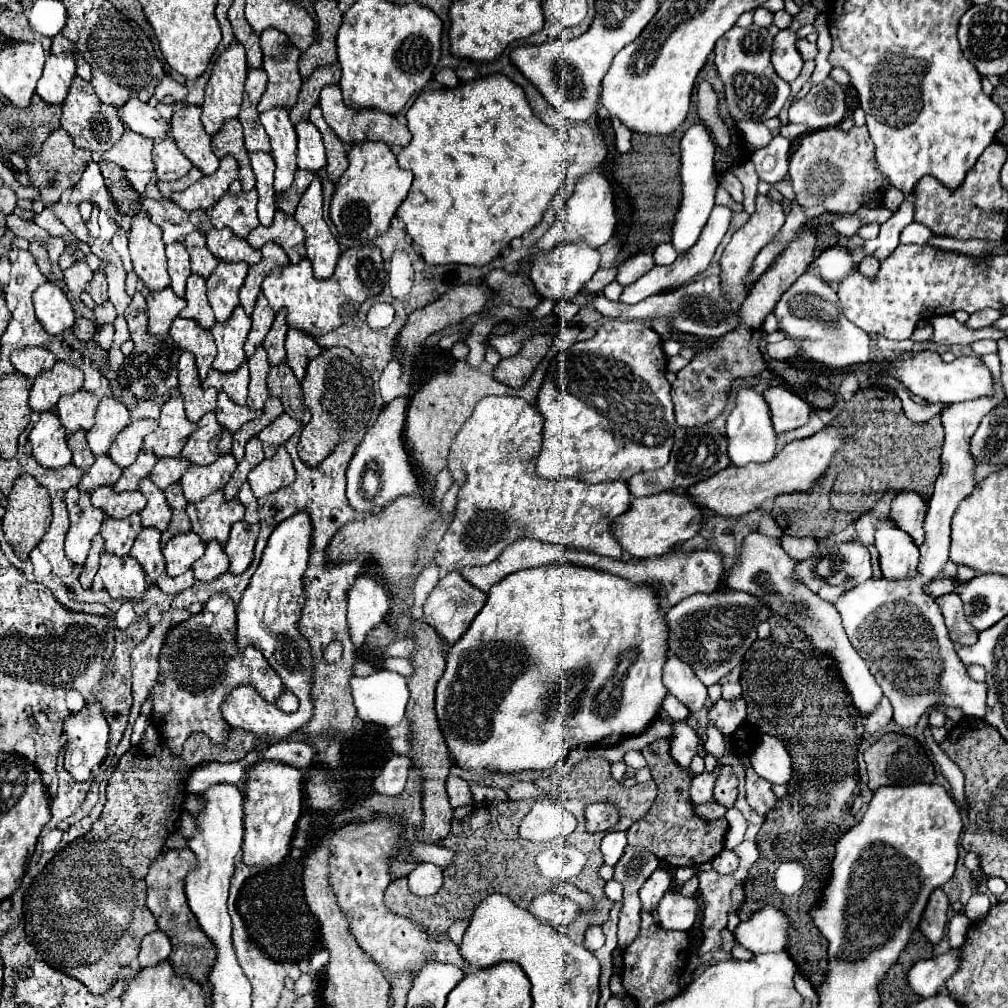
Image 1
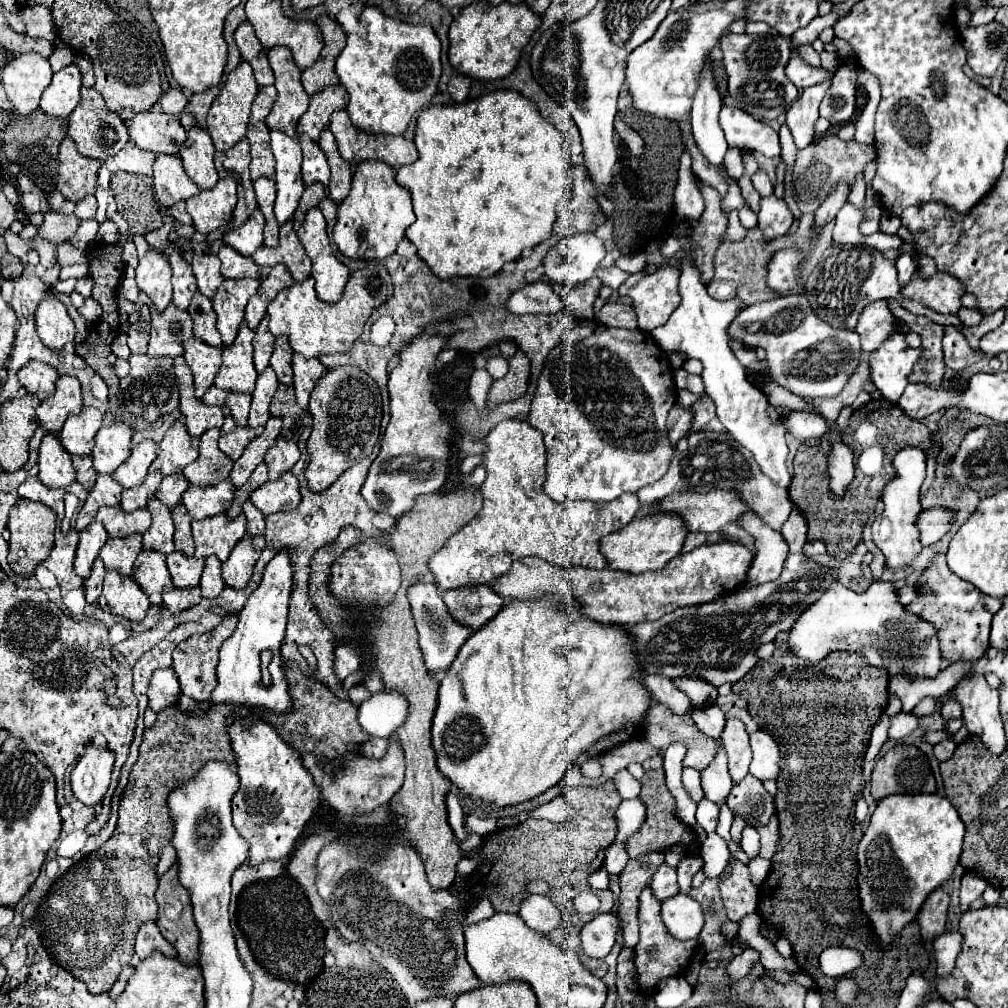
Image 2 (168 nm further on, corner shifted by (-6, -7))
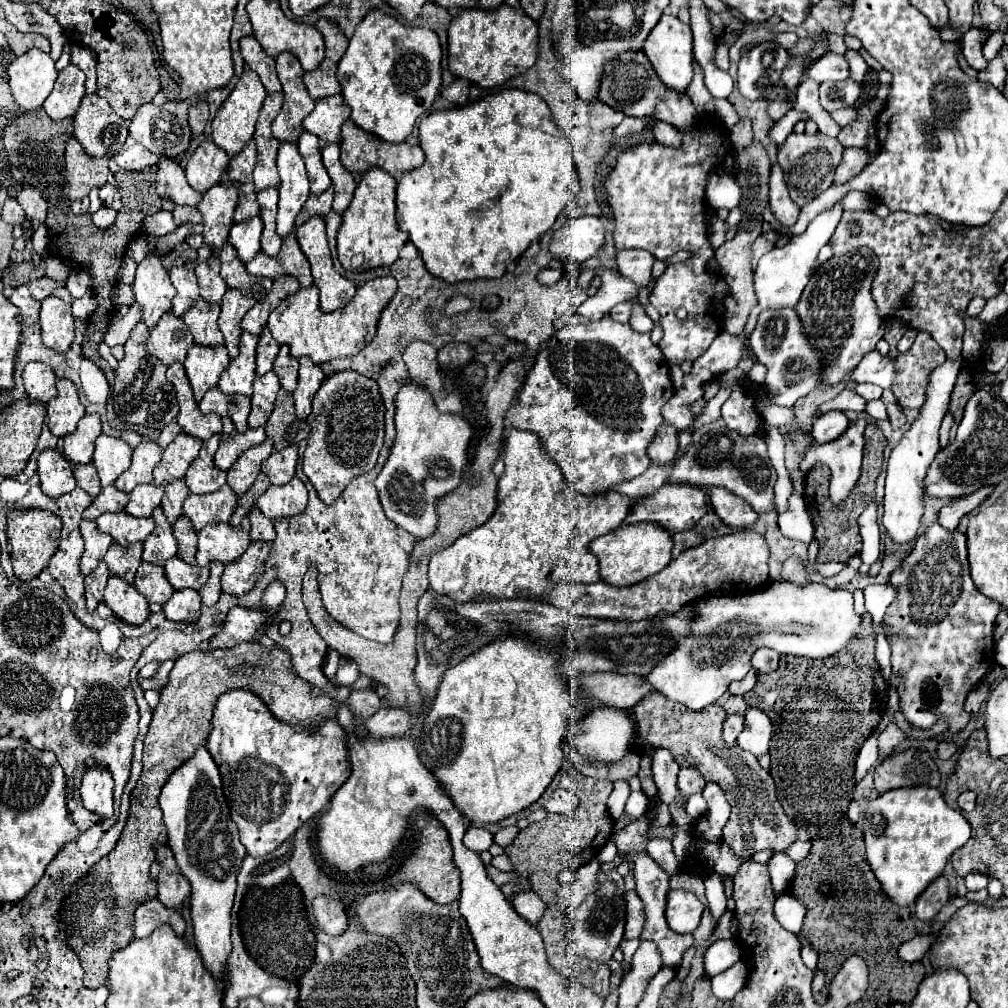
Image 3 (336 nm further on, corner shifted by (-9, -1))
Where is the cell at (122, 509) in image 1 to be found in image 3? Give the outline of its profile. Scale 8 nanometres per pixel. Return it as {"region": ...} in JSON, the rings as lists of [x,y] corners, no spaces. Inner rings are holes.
{"region":[[[106,512],[96,520],[96,524],[100,532],[110,534],[114,542],[120,544],[122,548],[128,548],[134,542],[144,542],[154,528],[152,518],[136,518],[136,516],[128,516],[126,512],[118,512],[118,514]]]}

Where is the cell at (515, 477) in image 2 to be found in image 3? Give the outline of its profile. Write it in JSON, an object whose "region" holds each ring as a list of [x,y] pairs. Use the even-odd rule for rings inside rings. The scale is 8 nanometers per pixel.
{"region":[[[510,430],[506,436],[502,460],[506,464],[506,472],[498,482],[498,508],[494,516],[486,524],[458,538],[450,548],[440,550],[430,558],[430,588],[436,594],[450,596],[460,604],[474,602],[478,596],[488,596],[492,600],[532,598],[548,602],[552,588],[546,588],[546,582],[550,582],[550,586],[560,582],[596,582],[600,578],[598,560],[588,550],[588,546],[594,538],[616,530],[628,516],[630,504],[634,500],[618,492],[590,498],[576,494],[562,482],[558,466],[550,460],[548,454],[542,452],[540,440],[532,432]]]}

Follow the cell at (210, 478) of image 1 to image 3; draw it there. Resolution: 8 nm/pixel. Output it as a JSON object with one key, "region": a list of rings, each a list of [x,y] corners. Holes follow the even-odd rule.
{"region":[[[226,484],[214,494],[196,496],[190,494],[184,502],[184,516],[192,522],[192,528],[200,532],[200,528],[214,524],[214,522],[228,522],[236,508],[236,496],[232,494],[230,486]]]}

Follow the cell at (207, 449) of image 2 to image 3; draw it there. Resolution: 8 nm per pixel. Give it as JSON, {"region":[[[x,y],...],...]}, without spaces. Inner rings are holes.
{"region":[[[212,436],[202,444],[198,458],[186,472],[186,486],[192,494],[212,494],[226,484],[226,472],[214,466],[214,454],[218,450],[218,436]]]}

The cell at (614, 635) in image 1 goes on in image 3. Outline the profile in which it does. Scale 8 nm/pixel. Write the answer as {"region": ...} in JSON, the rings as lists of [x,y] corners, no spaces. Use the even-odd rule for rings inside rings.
{"region":[[[502,636],[496,642],[484,646],[480,652],[474,652],[472,656],[468,656],[466,660],[462,660],[458,666],[448,668],[448,672],[444,674],[444,680],[436,692],[436,700],[432,702],[432,708],[428,712],[428,716],[422,722],[422,734],[420,734],[420,748],[418,748],[418,756],[420,762],[436,776],[436,780],[440,782],[442,790],[452,798],[454,806],[462,812],[462,816],[470,822],[480,822],[480,824],[494,824],[500,822],[512,814],[518,814],[520,810],[528,808],[530,804],[534,804],[544,790],[548,788],[548,784],[552,782],[552,778],[556,776],[556,772],[562,766],[564,760],[564,744],[568,740],[568,726],[574,718],[580,718],[586,714],[586,698],[576,698],[570,692],[570,684],[566,682],[566,678],[560,674],[564,670],[564,666],[560,664],[560,656],[540,650],[536,644],[524,640],[522,636]]]}

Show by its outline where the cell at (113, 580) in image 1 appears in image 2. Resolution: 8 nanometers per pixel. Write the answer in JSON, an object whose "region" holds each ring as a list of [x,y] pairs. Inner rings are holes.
{"region":[[[107,570],[103,582],[103,596],[107,598],[109,610],[127,620],[143,620],[149,610],[149,596],[137,586],[137,582],[129,576],[117,574],[115,570]]]}

